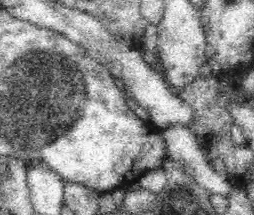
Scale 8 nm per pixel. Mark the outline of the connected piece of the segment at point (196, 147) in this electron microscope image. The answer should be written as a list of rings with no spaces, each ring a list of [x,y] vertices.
[[[172,126],[168,130],[162,130],[162,134],[168,142],[168,156],[172,162],[178,162],[180,166],[188,168],[188,174],[192,174],[194,180],[198,180],[204,188],[208,188],[212,196],[220,194],[228,198],[232,188],[232,178],[216,172],[210,166],[212,164],[210,154],[202,150],[200,142],[188,128]]]

